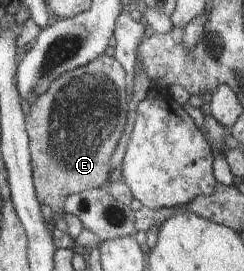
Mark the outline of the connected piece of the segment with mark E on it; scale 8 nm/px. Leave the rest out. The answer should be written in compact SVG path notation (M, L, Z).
M104 54L83 67L63 73L31 104L31 111L24 121L30 146L32 179L39 204L45 203L52 211L63 213L64 202L69 195L106 186L110 180L110 160L126 126L129 89L123 67L113 57Z

